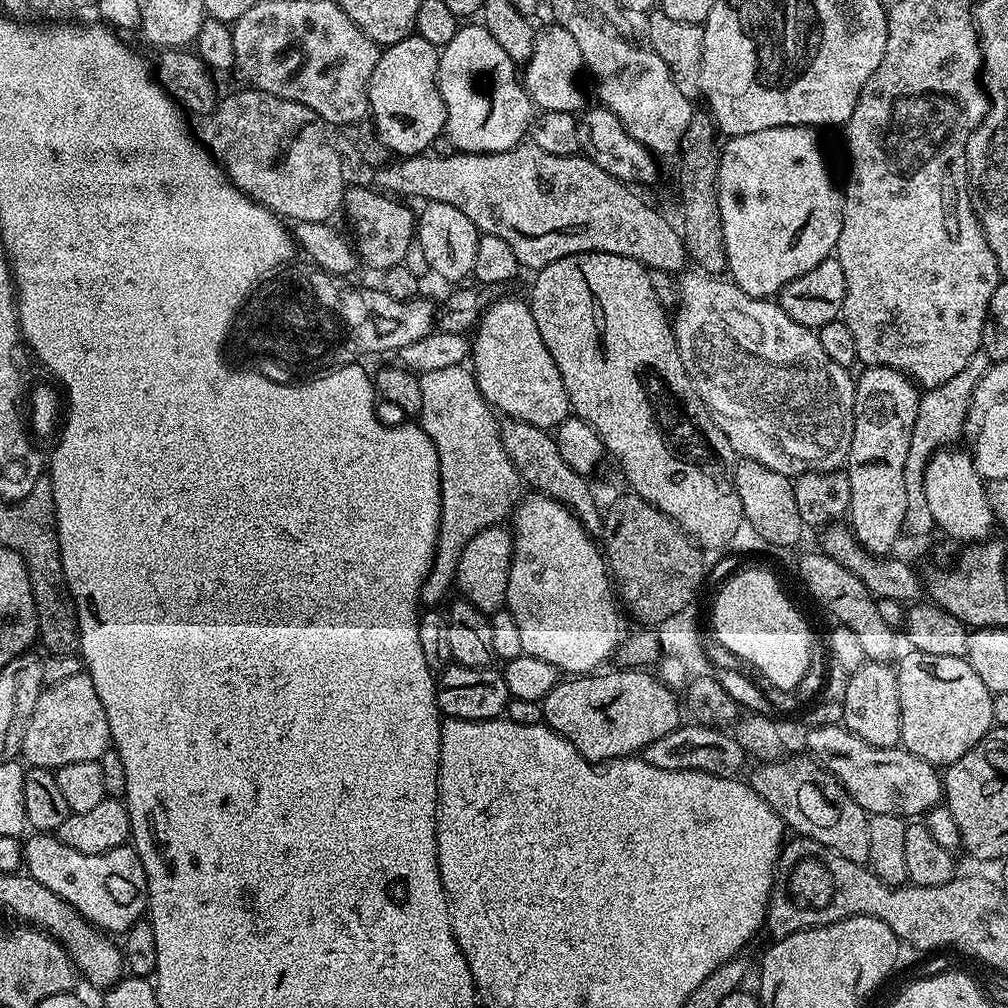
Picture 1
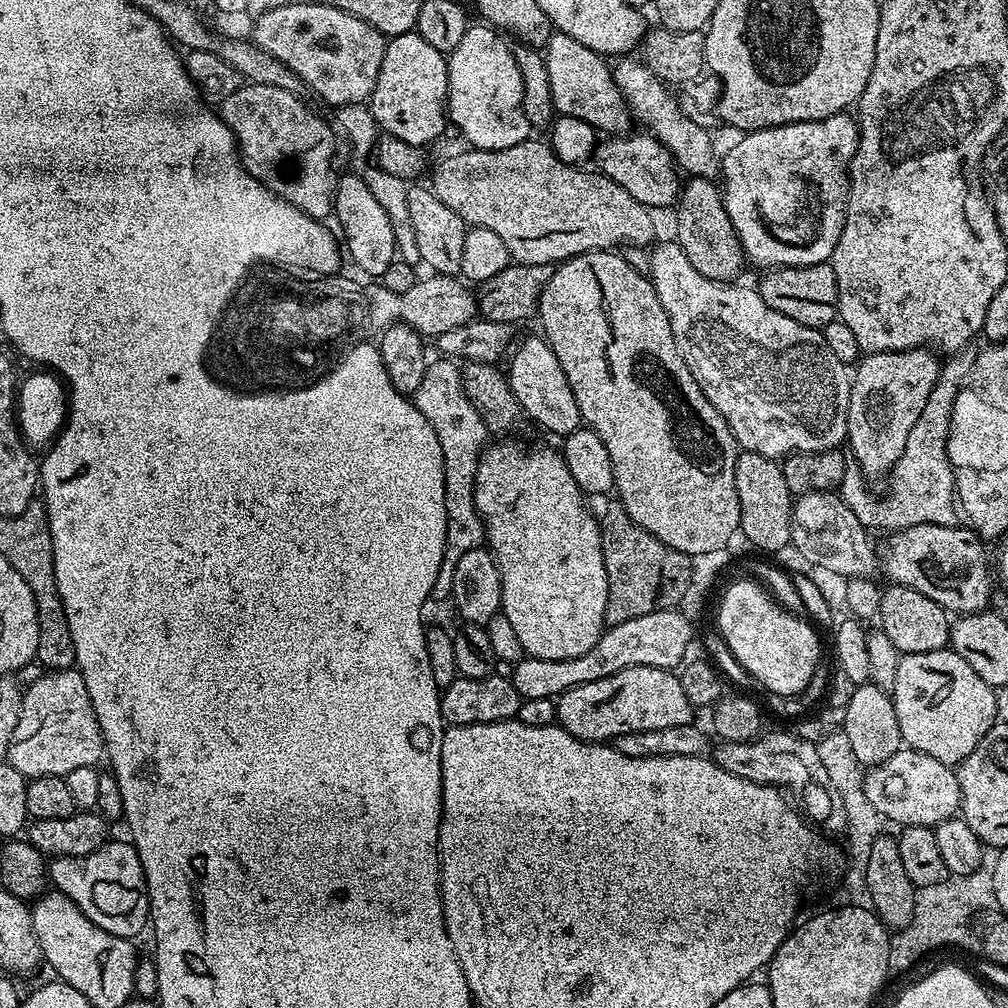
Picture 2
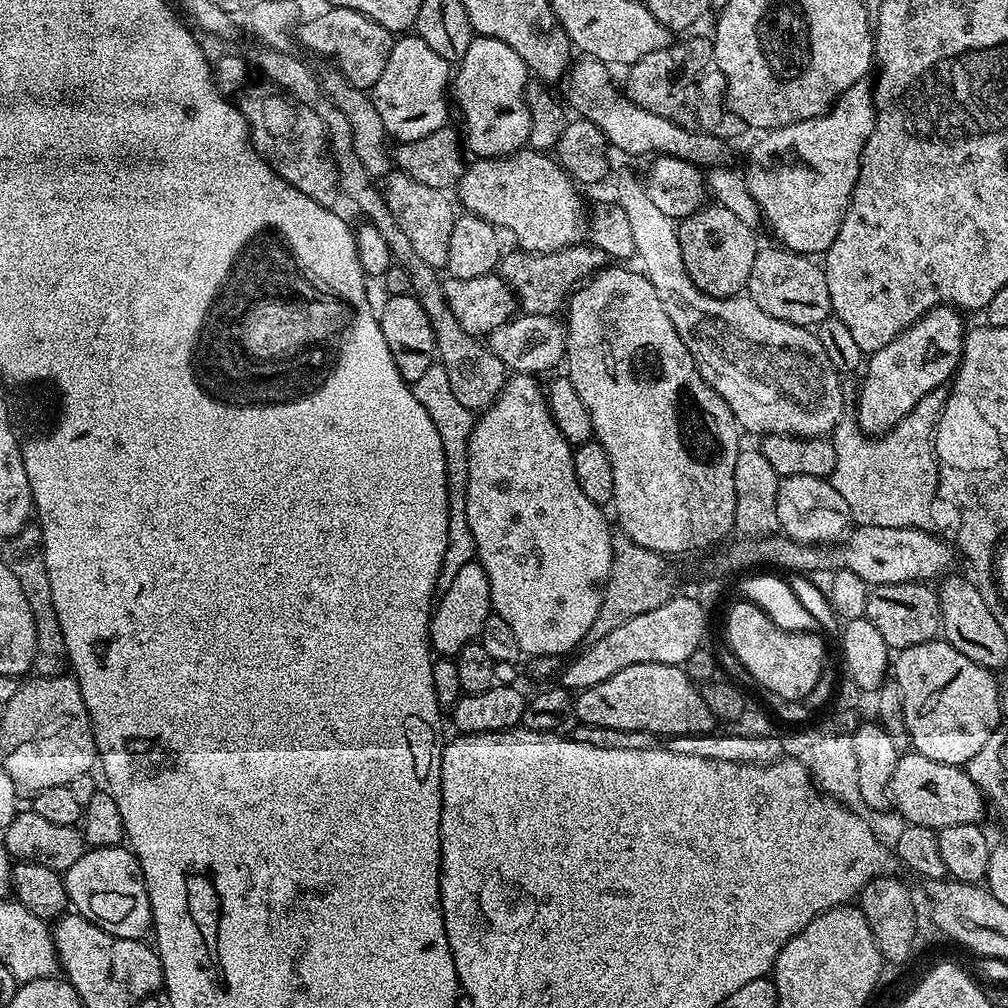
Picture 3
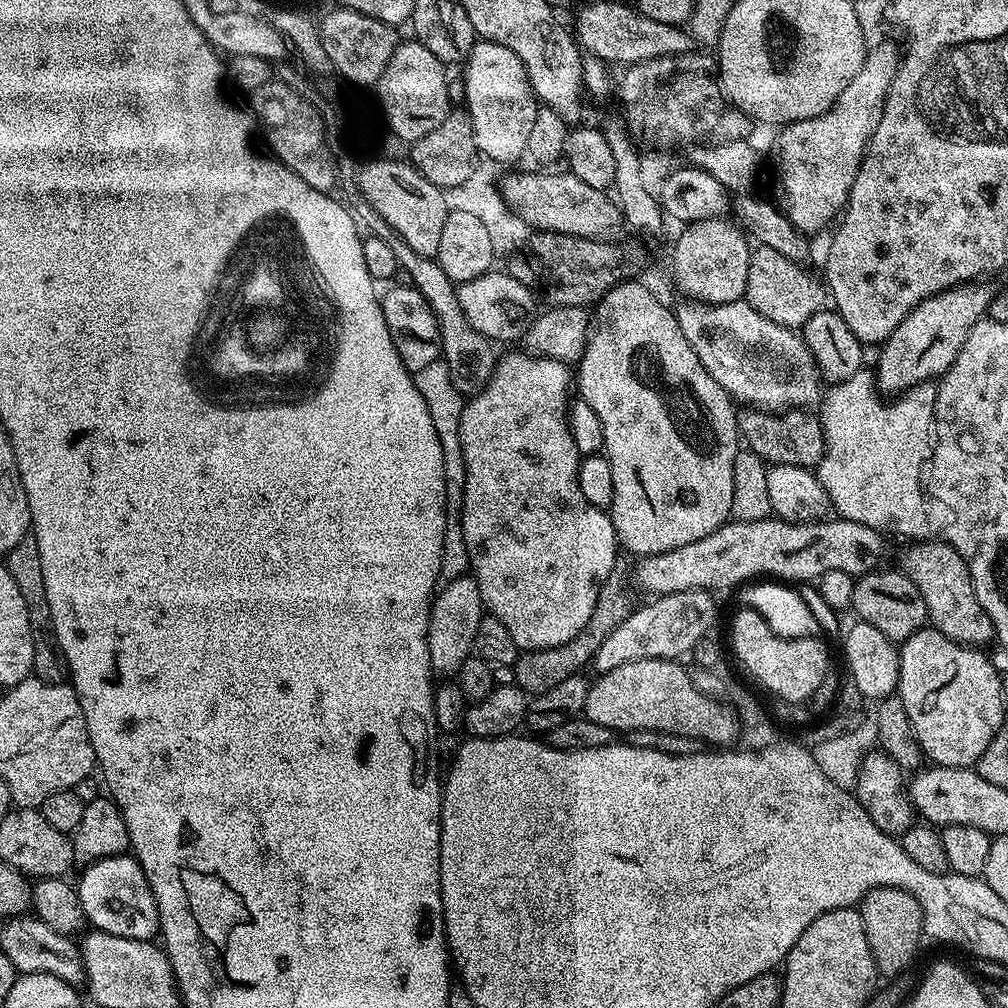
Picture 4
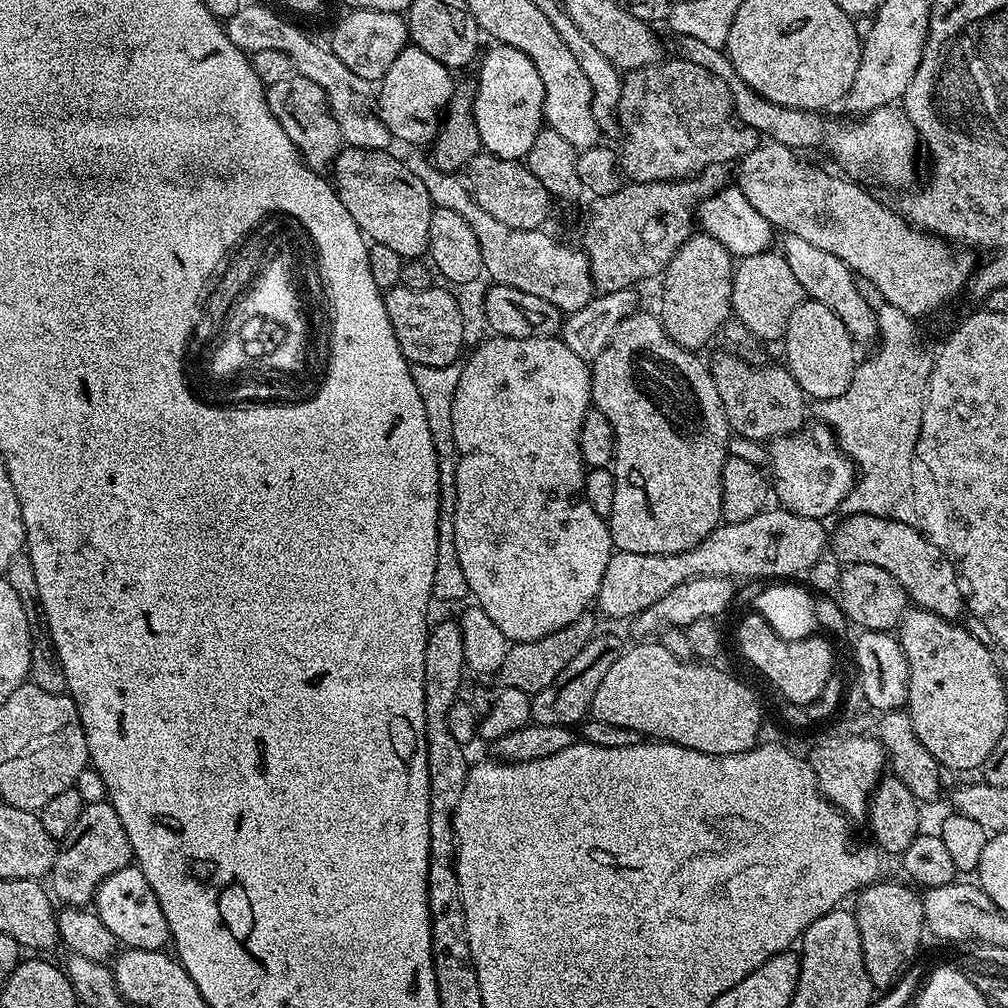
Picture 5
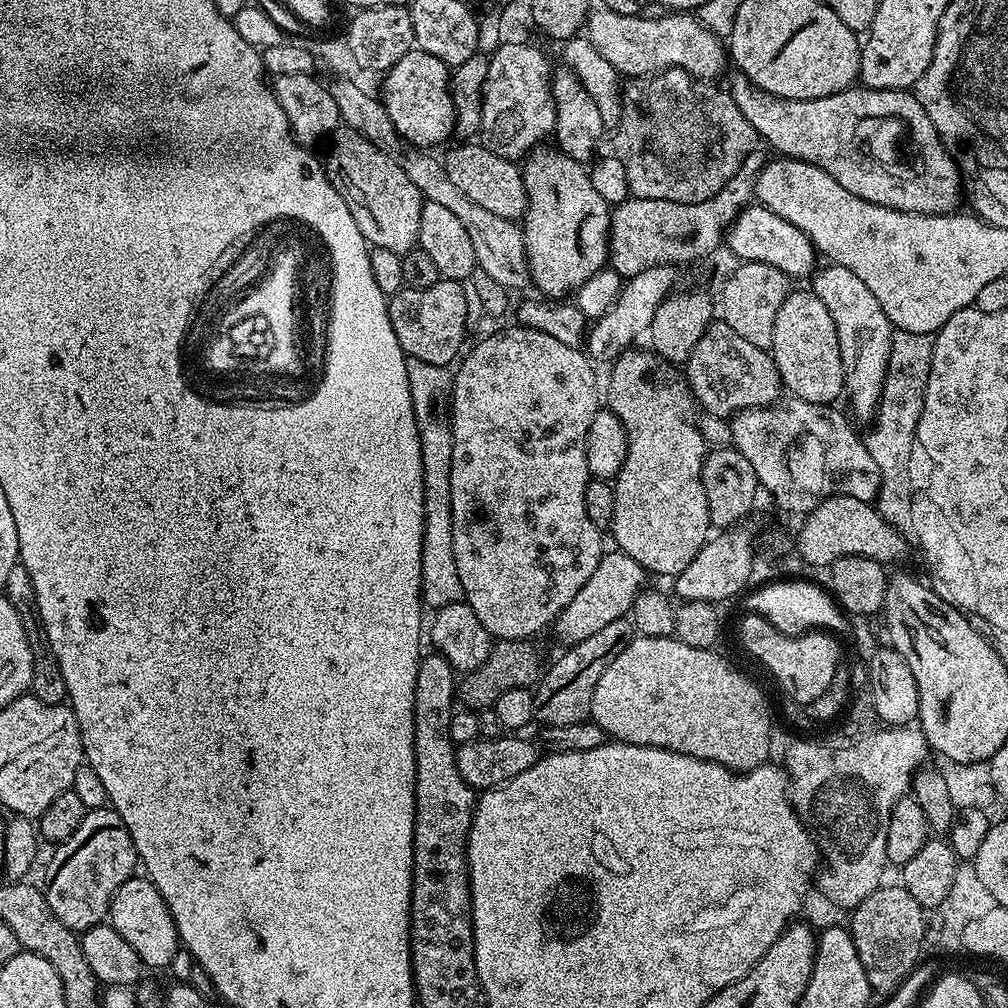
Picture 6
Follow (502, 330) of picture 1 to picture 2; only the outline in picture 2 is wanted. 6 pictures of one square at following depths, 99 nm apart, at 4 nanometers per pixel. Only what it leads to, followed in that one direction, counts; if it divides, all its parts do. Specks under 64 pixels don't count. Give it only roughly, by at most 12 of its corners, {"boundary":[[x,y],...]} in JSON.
{"boundary":[[528,336],[506,367],[527,419],[563,438],[582,426],[547,340]]}

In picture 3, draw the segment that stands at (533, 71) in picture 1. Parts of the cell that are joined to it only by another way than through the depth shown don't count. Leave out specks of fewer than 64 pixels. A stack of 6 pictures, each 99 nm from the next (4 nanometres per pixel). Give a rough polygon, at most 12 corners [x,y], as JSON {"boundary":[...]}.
{"boundary":[[577,59],[562,96],[615,151],[697,166],[725,141],[642,110],[609,65]]}

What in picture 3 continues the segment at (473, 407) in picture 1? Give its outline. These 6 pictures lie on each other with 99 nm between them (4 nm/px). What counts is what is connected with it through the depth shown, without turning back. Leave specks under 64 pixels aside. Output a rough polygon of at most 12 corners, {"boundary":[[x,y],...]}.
{"boundary":[[434,362],[410,387],[446,458],[448,545],[436,592],[476,560],[466,522],[474,414]]}

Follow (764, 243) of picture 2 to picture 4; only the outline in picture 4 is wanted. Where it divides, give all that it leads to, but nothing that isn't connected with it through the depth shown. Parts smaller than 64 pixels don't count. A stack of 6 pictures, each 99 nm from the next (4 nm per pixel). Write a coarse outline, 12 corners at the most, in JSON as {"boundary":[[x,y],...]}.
{"boundary":[[892,42],[821,116],[780,136],[786,215],[813,234],[848,203],[900,67]]}

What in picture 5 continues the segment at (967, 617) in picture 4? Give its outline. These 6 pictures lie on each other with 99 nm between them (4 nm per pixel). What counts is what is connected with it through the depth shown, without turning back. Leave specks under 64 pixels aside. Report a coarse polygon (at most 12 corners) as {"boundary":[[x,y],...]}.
{"boundary":[[845,515],[841,565],[882,566],[915,607],[953,622],[966,597],[952,557],[906,522]]}

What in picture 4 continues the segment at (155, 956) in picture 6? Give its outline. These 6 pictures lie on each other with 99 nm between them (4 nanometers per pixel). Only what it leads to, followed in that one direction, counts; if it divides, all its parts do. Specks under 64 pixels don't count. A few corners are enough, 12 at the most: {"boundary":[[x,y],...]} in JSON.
{"boundary":[[131,854],[87,865],[78,879],[95,931],[152,940],[160,915]]}

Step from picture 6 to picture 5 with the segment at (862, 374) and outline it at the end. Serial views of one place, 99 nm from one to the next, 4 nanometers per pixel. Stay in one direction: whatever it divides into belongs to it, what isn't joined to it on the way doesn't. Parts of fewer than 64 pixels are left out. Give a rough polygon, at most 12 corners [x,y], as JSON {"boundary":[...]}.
{"boundary":[[803,238],[782,255],[807,299],[830,306],[857,345],[878,336],[856,273]]}

